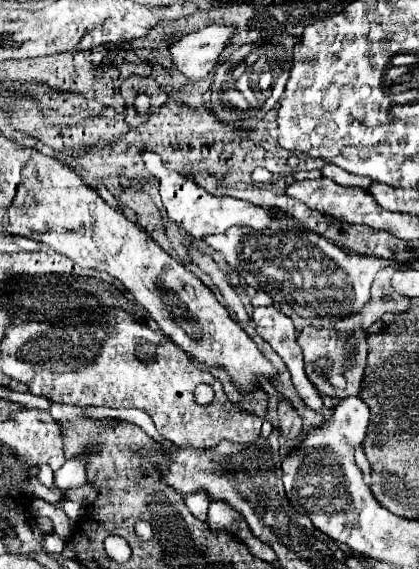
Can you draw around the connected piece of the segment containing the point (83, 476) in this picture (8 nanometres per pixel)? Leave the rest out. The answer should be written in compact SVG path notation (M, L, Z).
M71 457L63 463L59 471L55 471L55 485L65 487L81 487L87 483L87 465L85 457Z

